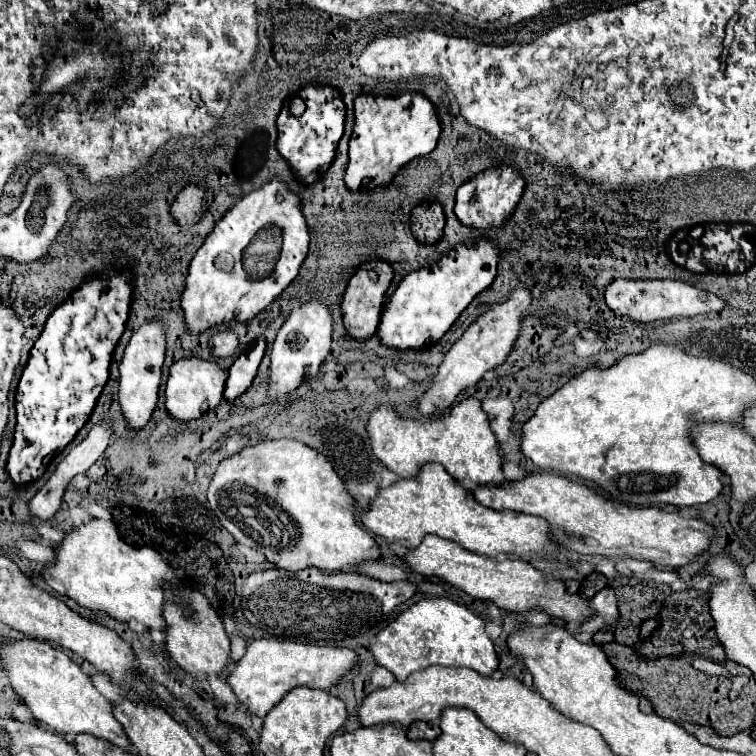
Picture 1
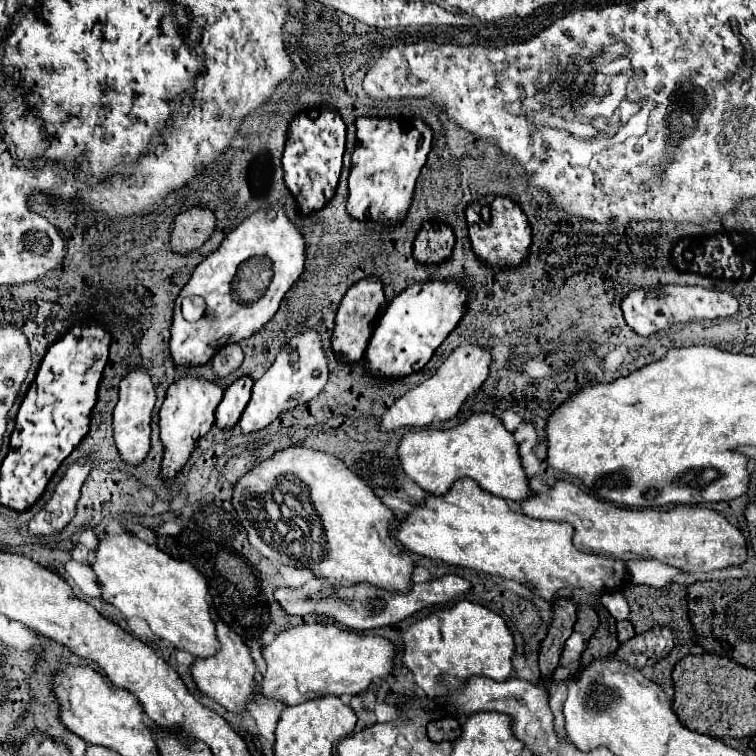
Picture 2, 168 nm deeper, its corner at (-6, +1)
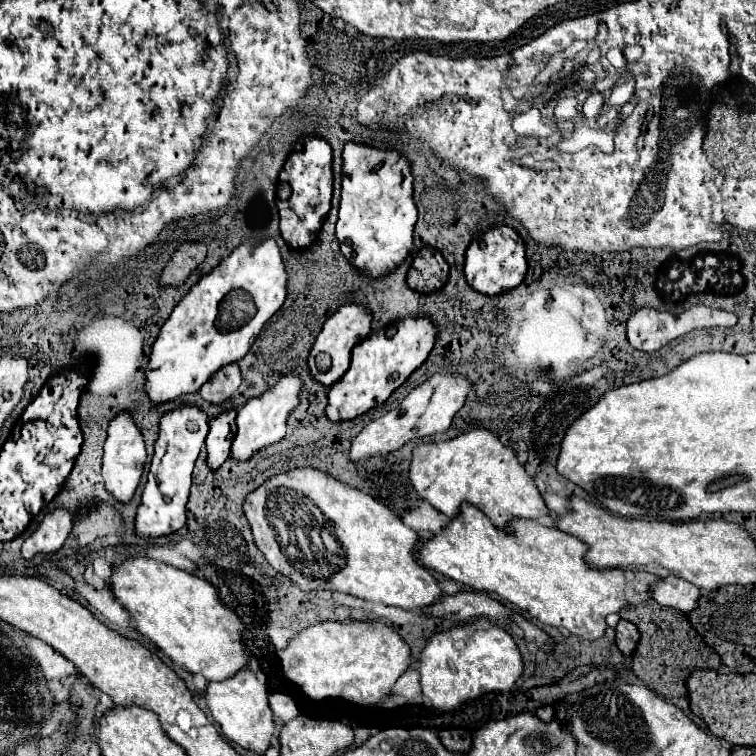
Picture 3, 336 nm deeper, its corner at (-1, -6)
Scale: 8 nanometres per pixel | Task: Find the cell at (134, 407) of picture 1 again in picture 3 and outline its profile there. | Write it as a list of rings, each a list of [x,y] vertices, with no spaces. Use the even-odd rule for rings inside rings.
[[[119,413],[111,423],[109,423],[109,437],[105,441],[105,455],[103,455],[103,481],[105,481],[105,489],[119,501],[119,503],[129,503],[135,495],[135,489],[141,483],[141,475],[143,475],[143,467],[145,467],[145,443],[143,437],[137,429],[137,425],[133,423],[131,415],[127,413]]]

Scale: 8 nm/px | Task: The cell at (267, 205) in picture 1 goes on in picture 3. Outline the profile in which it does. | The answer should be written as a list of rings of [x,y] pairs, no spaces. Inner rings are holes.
[[[265,239],[261,243],[245,241],[237,247],[225,261],[221,261],[209,275],[201,277],[191,291],[179,301],[173,309],[171,317],[161,327],[147,361],[145,369],[145,393],[151,403],[169,403],[185,393],[197,393],[203,383],[209,381],[221,367],[237,363],[243,359],[261,333],[263,325],[279,311],[285,301],[285,285],[287,271],[283,259],[279,255],[279,247],[273,239]]]

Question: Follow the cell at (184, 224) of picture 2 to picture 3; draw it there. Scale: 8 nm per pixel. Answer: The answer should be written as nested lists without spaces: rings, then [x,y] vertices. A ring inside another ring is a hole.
[[[183,243],[161,273],[161,287],[179,287],[207,255],[205,243]]]

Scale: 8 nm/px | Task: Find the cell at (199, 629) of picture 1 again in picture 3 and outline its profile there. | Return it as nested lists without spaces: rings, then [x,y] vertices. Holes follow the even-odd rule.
[[[243,669],[237,675],[219,681],[209,683],[205,689],[205,699],[211,709],[213,719],[221,725],[223,735],[229,741],[235,741],[243,749],[249,749],[253,753],[265,753],[271,747],[271,739],[275,733],[273,713],[267,703],[267,679],[261,673],[255,673],[251,669]]]

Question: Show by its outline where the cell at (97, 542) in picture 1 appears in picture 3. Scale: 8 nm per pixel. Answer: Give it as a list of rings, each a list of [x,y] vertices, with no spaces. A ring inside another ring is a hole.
[[[133,557],[117,565],[111,581],[113,595],[135,619],[137,631],[165,651],[173,663],[189,669],[189,673],[199,673],[207,681],[225,681],[235,671],[251,665],[251,655],[241,639],[243,621],[231,607],[221,603],[217,589],[205,579],[155,559]]]

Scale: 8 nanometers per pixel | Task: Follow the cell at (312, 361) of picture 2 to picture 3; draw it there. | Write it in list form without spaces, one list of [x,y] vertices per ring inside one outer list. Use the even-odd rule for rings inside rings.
[[[287,373],[279,379],[277,385],[273,385],[267,393],[263,393],[261,397],[253,397],[249,399],[239,411],[237,411],[237,435],[231,447],[231,459],[233,461],[249,461],[253,457],[253,453],[257,453],[259,449],[265,449],[277,441],[281,441],[285,437],[287,431],[287,415],[293,407],[299,405],[299,389],[301,389],[301,379],[295,373]]]

